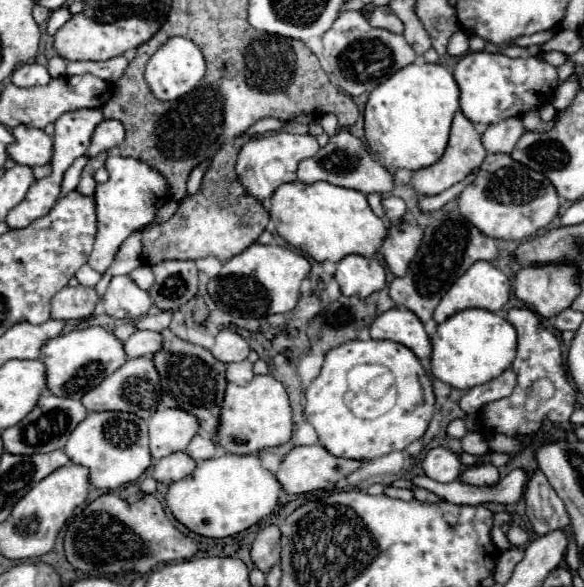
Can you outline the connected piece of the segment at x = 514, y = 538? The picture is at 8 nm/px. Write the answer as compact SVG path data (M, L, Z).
M510 525L506 531L506 537L508 537L510 545L514 545L514 547L522 547L528 541L528 533L524 529L520 529L518 525Z

